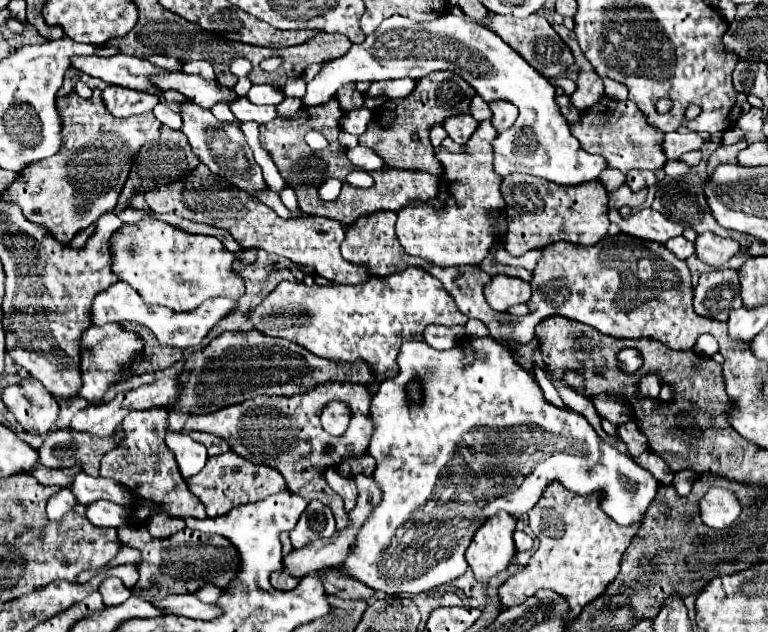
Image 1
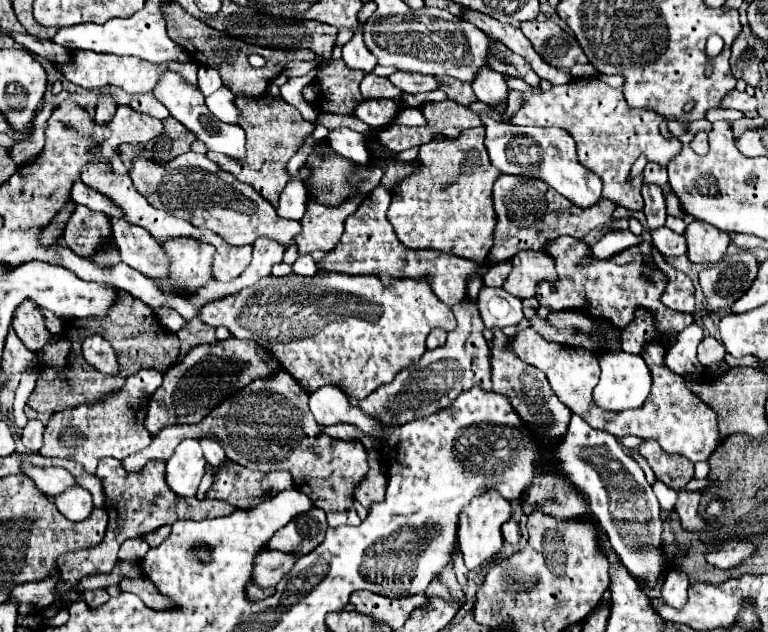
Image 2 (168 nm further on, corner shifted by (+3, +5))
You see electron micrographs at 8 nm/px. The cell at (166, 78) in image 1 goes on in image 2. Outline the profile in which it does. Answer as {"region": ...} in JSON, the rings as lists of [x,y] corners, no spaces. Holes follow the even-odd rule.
{"region":[[[73,51],[73,59],[69,65],[57,65],[67,81],[81,85],[83,89],[101,89],[103,85],[117,85],[125,89],[127,93],[153,93],[153,89],[159,83],[159,77],[167,71],[179,73],[185,83],[197,87],[197,65],[195,63],[167,63],[167,65],[151,65],[149,61],[143,61],[139,57],[119,57],[109,53],[95,53],[95,51]]]}

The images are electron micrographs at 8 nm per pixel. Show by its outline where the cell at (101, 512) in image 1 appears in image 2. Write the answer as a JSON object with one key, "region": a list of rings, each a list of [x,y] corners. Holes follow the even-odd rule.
{"region":[[[75,485],[73,489],[67,489],[59,497],[55,497],[55,505],[71,521],[83,521],[93,511],[91,493],[79,485]]]}

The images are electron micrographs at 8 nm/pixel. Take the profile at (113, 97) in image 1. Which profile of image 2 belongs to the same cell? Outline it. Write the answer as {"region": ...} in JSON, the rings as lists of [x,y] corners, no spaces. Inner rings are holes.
{"region":[[[99,93],[97,107],[95,107],[95,121],[101,121],[101,123],[112,121],[117,107],[119,107],[119,103],[109,93]]]}

